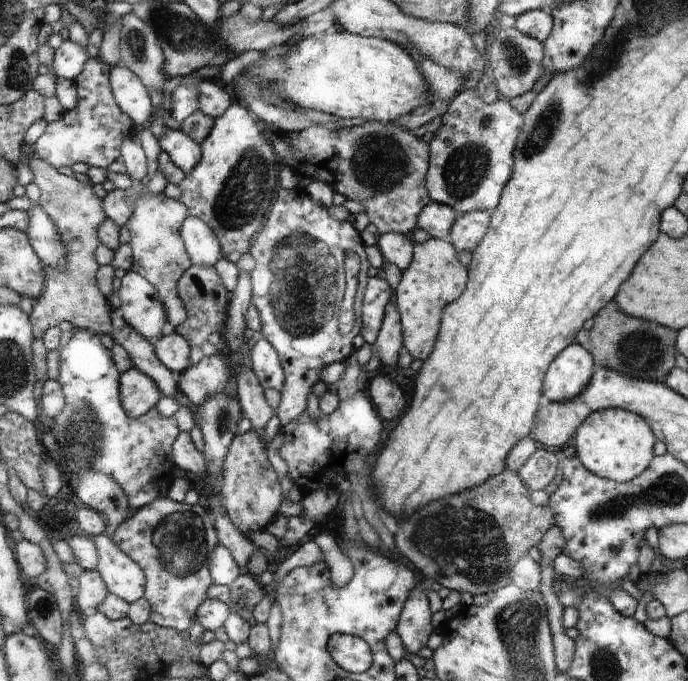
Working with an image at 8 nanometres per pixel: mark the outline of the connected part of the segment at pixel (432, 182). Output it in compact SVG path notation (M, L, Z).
M464 90L452 98L441 119L442 124L429 143L428 178L425 179L429 197L438 204L450 206L458 214L476 210L494 211L500 203L502 189L512 174L512 152L522 130L523 114L507 98L499 97L490 104L484 104L476 90Z

